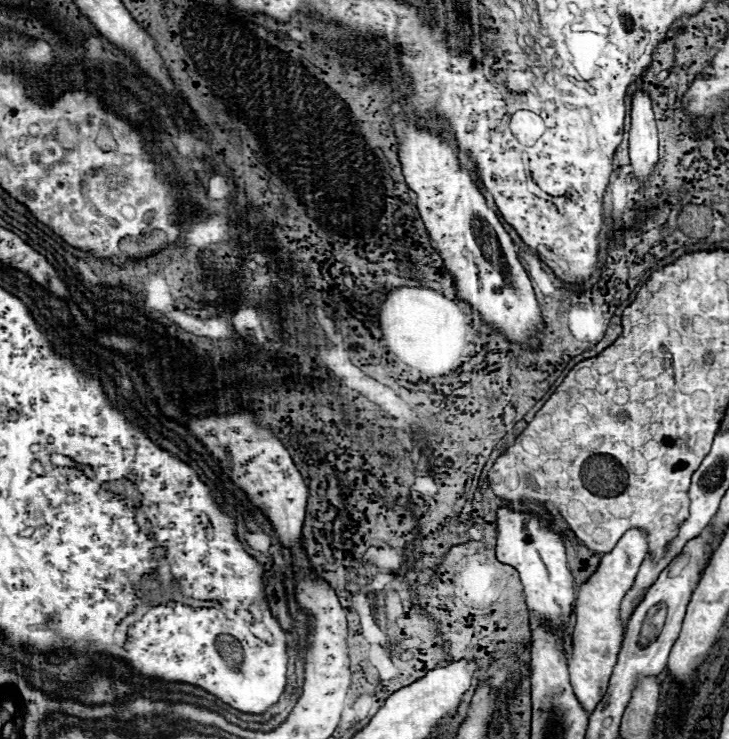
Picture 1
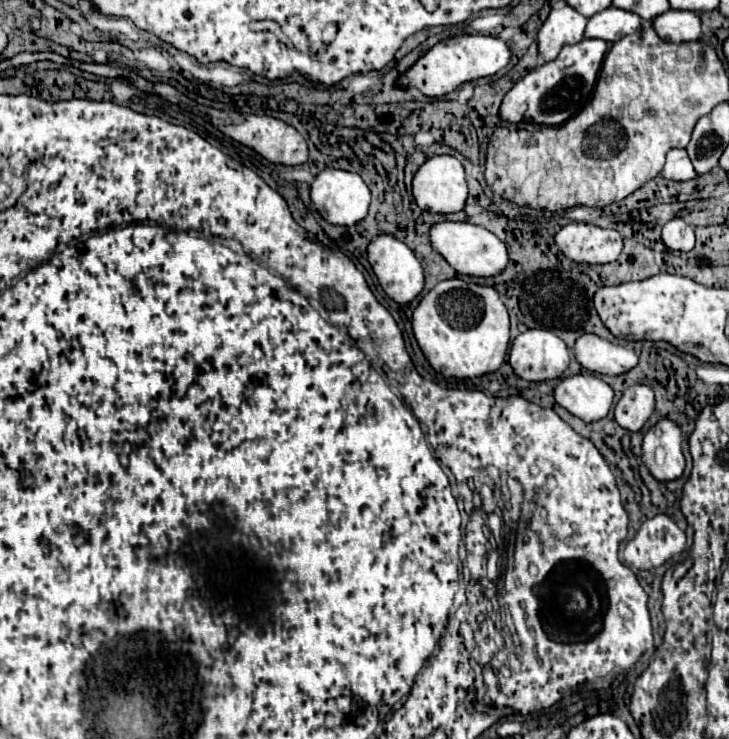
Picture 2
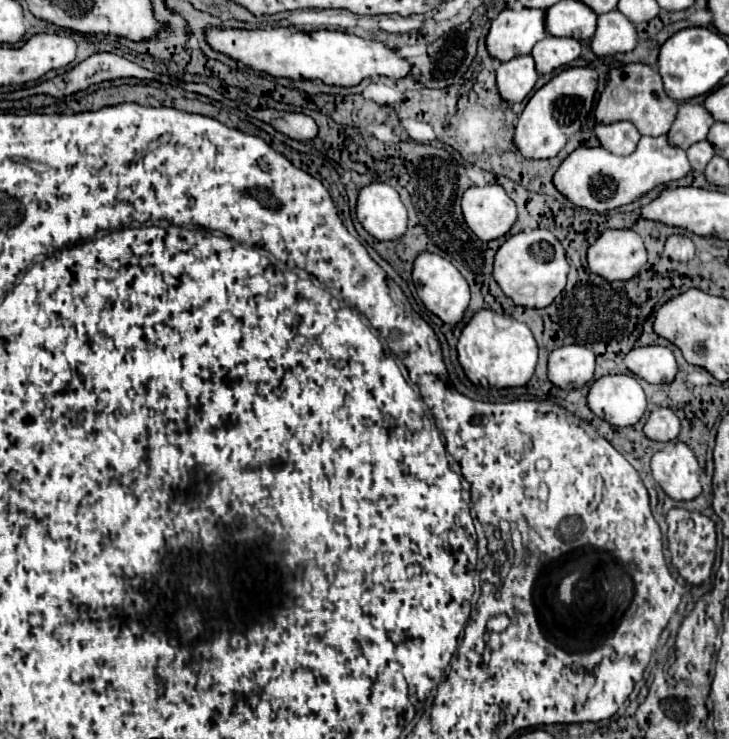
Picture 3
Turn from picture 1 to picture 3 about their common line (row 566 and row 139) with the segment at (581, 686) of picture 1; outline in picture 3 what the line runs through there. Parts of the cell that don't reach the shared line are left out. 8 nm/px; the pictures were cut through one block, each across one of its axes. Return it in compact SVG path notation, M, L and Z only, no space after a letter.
M620 120L614 124L596 124L594 134L598 136L604 150L618 154L618 156L632 154L640 140L638 130L626 120Z

